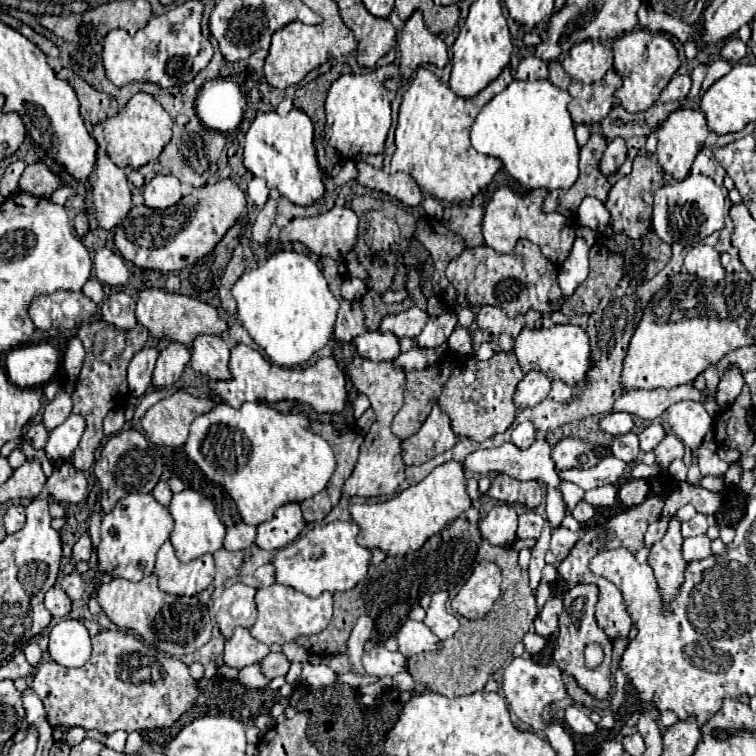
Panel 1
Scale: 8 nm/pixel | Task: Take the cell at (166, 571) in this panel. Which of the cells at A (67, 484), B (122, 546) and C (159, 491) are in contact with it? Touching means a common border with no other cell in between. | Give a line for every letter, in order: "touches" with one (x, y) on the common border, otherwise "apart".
A: apart
B: touches (157, 553)
C: apart

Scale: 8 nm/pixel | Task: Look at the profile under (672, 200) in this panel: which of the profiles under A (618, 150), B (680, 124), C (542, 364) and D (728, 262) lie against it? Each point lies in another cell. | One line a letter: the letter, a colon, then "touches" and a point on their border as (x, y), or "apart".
A: apart
B: touches (683, 179)
C: apart
D: apart

